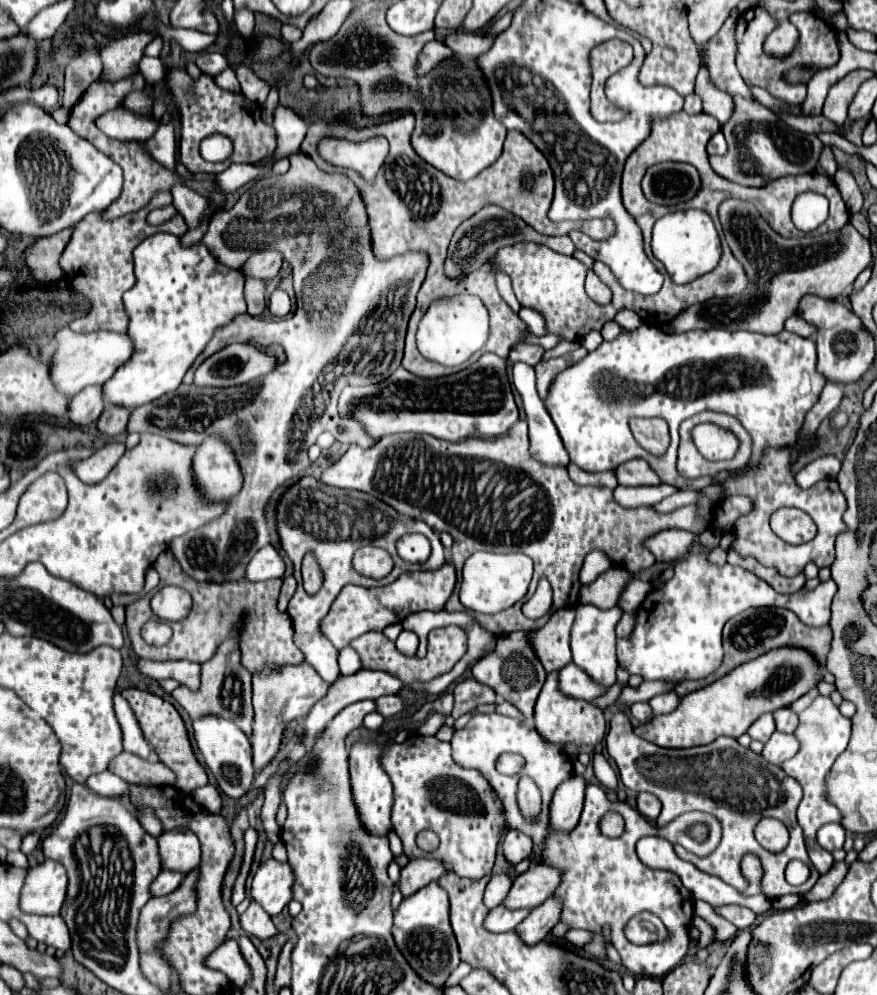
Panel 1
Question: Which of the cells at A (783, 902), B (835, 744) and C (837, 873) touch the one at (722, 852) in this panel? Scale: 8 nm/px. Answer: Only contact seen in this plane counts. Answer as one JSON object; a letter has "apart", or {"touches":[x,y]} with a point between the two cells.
{"A":{"touches":[786,895]},"B":{"touches":[797,818]},"C":{"touches":[813,886]}}

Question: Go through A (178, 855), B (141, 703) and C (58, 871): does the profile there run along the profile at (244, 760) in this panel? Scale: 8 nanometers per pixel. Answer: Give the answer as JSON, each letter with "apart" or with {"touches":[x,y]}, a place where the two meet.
{"A":"apart","B":{"touches":[207,771]},"C":"apart"}

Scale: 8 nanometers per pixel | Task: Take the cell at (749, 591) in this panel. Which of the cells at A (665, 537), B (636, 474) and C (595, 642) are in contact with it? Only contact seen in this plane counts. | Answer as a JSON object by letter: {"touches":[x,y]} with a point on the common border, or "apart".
{"A":{"touches":[681,556]},"B":"apart","C":{"touches":[616,651]}}

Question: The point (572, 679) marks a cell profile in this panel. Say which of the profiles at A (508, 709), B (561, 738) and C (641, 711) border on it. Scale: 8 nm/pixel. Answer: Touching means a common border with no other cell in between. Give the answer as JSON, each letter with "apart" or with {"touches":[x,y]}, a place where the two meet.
{"A":"apart","B":{"touches":[566,695]},"C":"apart"}

